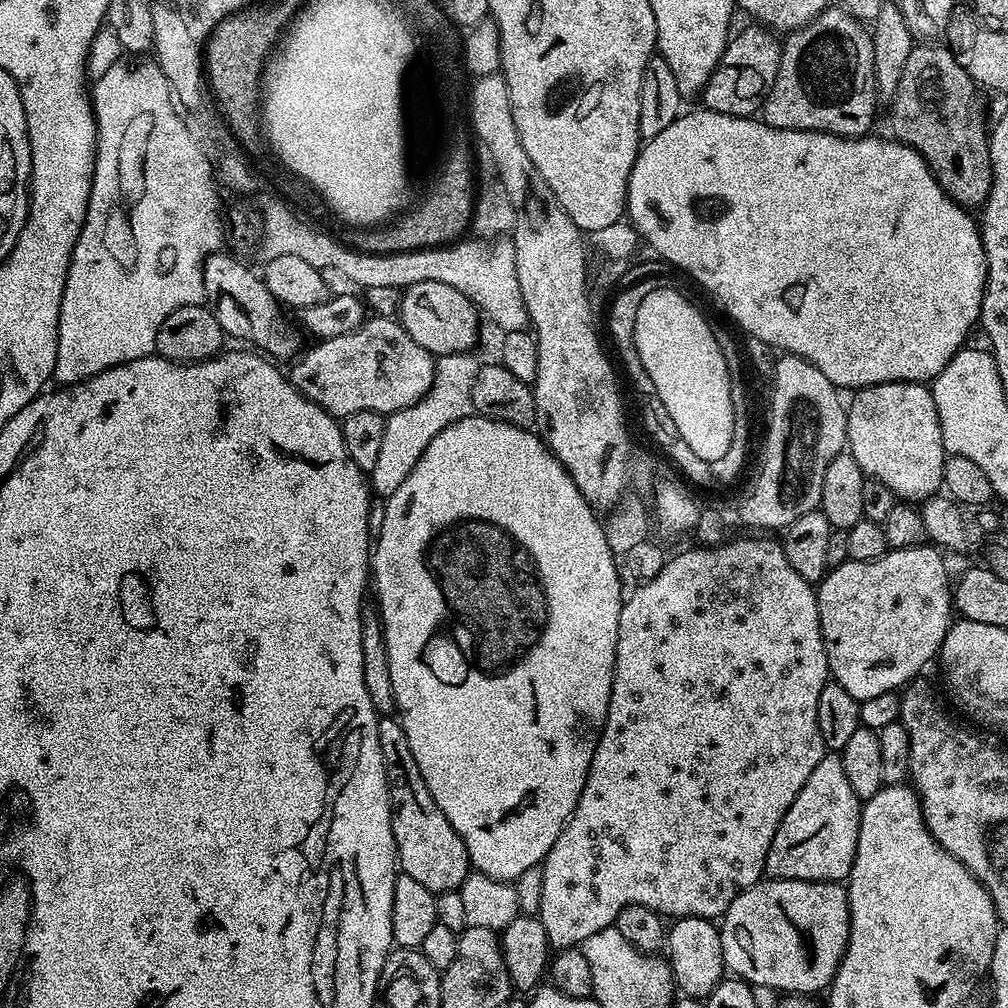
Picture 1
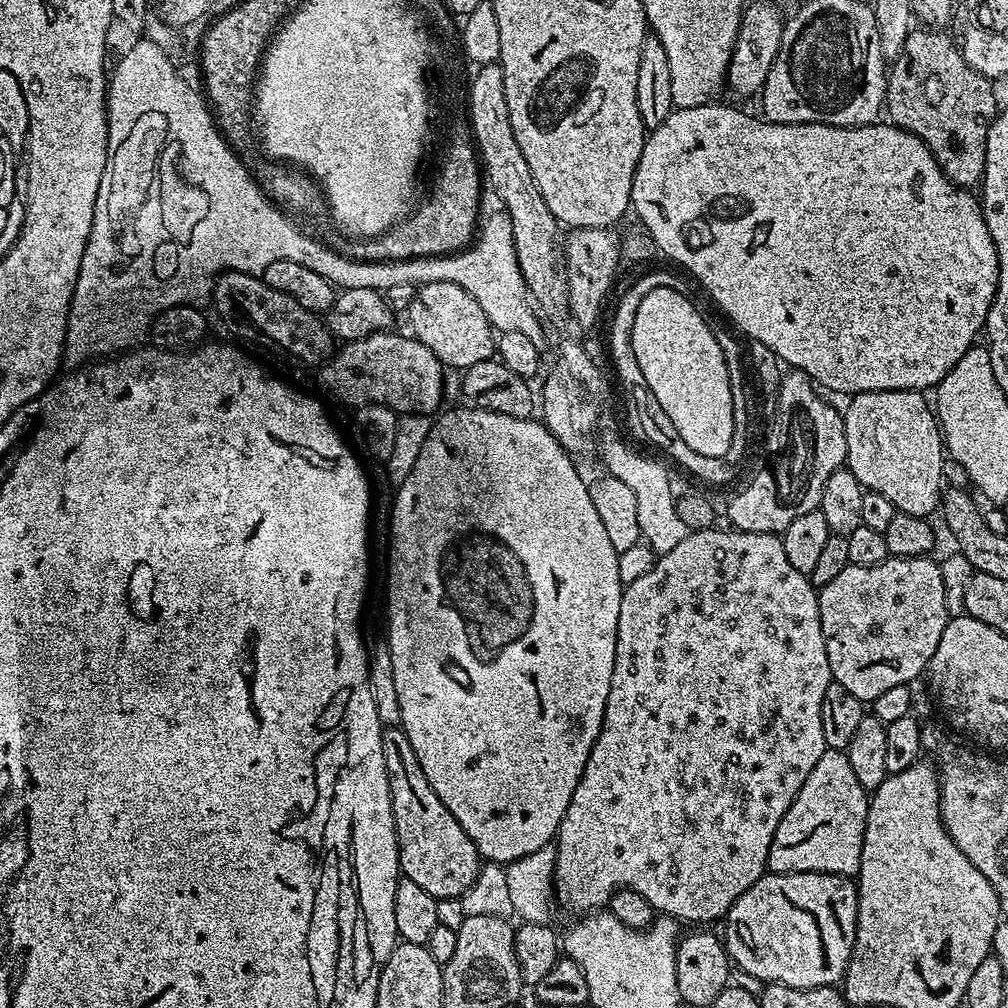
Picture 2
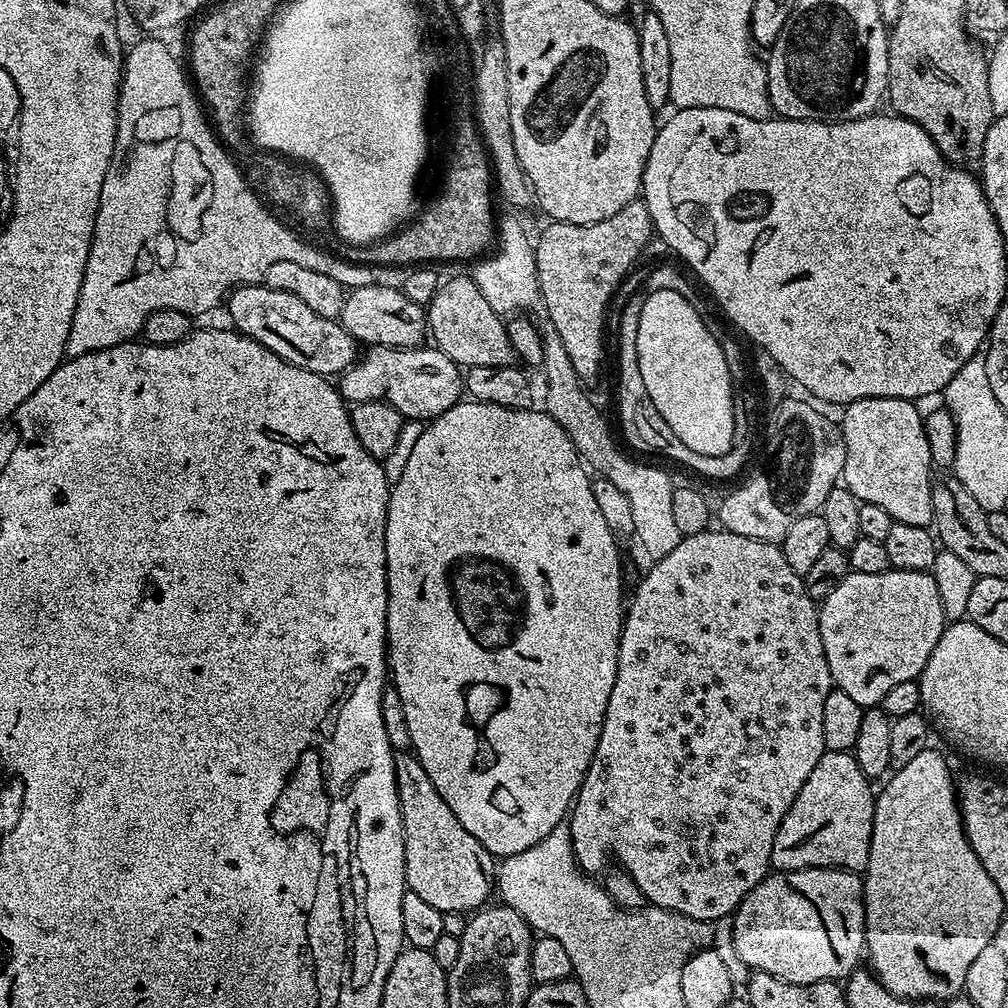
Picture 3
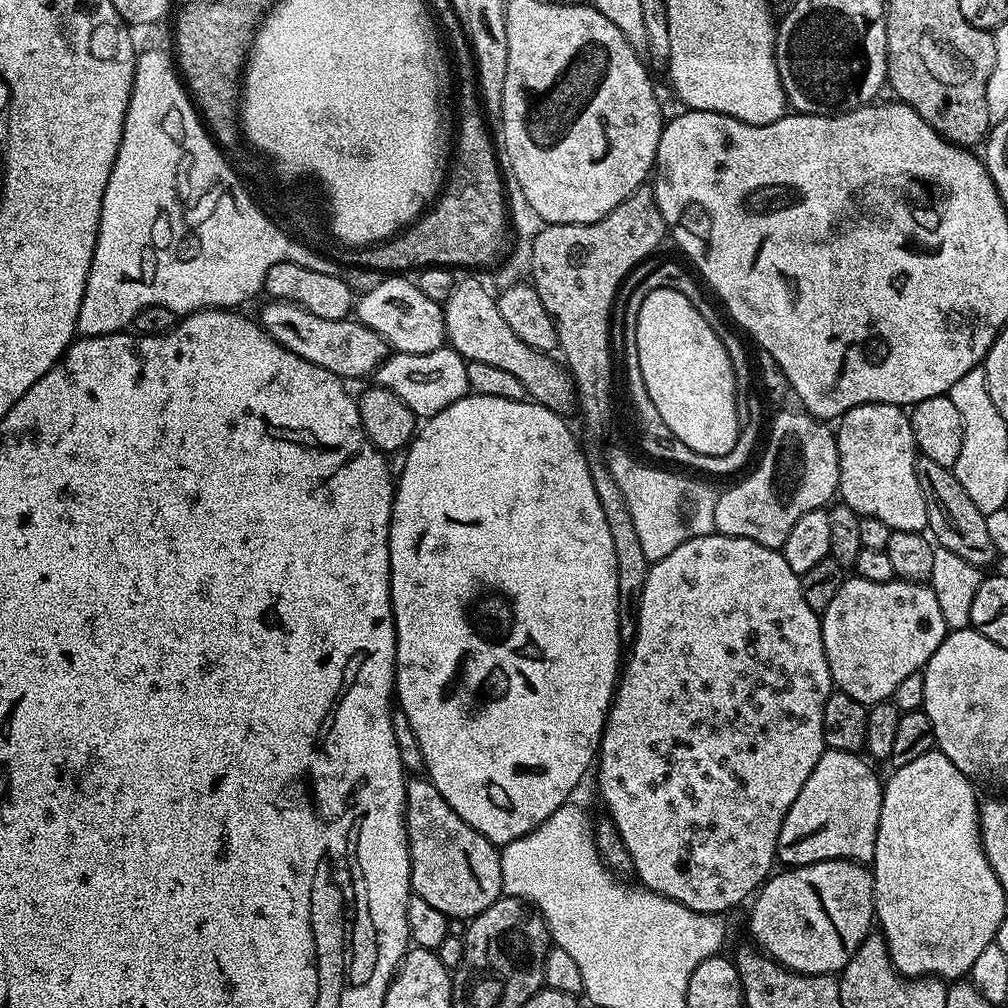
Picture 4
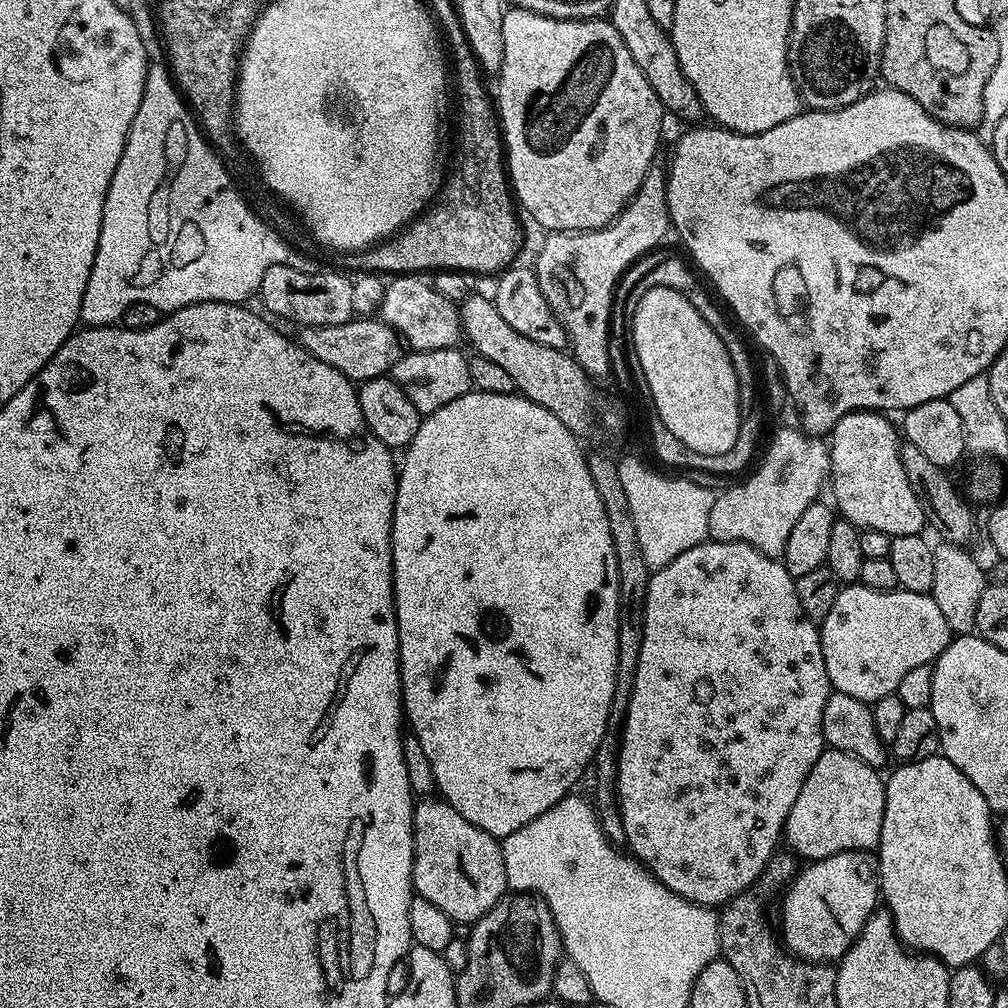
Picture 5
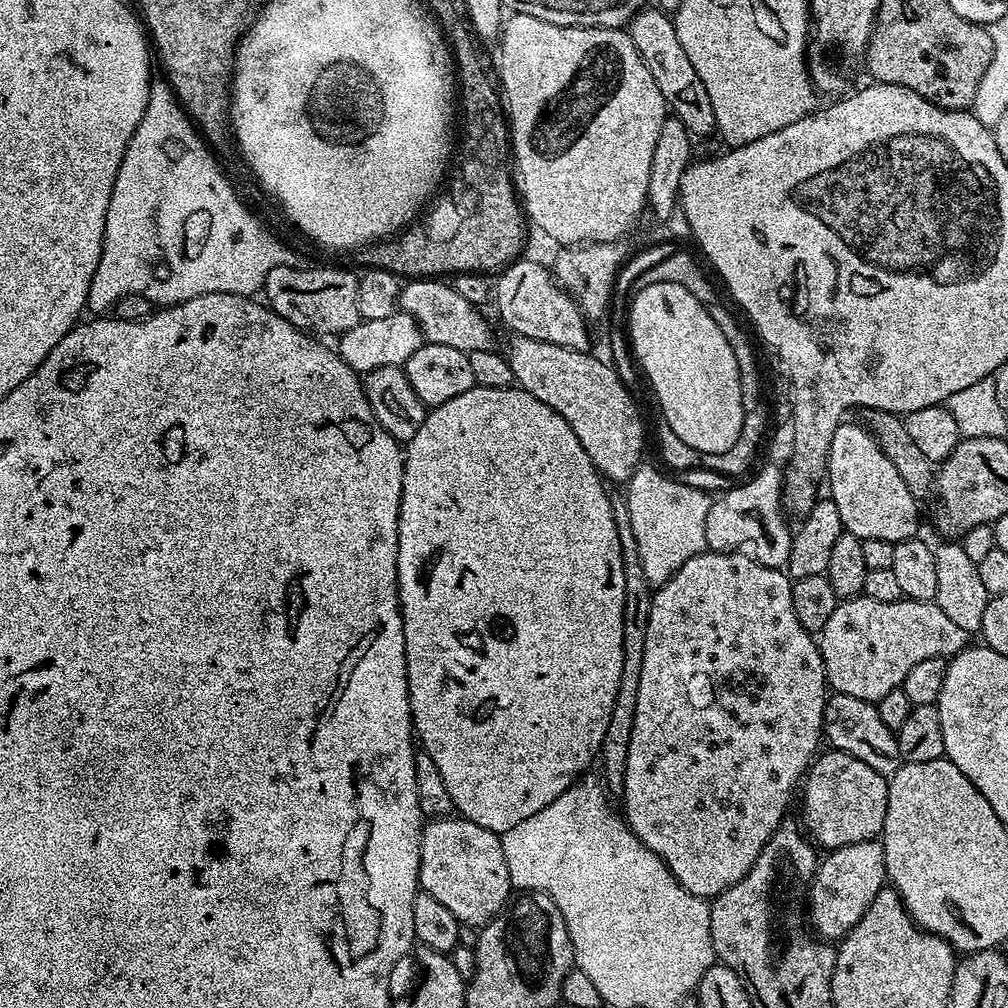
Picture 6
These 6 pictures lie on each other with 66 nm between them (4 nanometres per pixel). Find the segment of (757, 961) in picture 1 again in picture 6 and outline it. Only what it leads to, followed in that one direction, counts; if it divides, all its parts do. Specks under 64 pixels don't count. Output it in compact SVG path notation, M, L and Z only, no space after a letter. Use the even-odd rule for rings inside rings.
M879 839L854 842L850 846L831 849L819 861L806 900L806 916L817 937L828 942L839 941L864 917L870 902L886 887L888 871L884 845Z

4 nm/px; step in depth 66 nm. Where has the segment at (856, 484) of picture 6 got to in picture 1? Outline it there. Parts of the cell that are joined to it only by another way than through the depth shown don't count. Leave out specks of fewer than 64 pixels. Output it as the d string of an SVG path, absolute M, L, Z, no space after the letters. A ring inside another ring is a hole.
M886 382L855 393L852 405L847 405L848 443L847 451L861 467L865 477L890 486L892 493L904 502L923 502L929 496L937 495L944 483L944 462L946 453L942 442L942 430L938 422L938 410L934 406L931 387L921 382Z

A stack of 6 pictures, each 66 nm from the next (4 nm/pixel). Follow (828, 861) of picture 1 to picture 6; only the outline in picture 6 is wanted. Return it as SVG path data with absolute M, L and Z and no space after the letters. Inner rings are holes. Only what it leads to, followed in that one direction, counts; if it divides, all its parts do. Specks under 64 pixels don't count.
M835 750L827 751L821 751L813 759L802 784L802 824L807 835L821 849L824 847L824 850L877 839L883 833L886 822L888 780L882 774L878 774L878 770L870 770L866 762L858 762L858 758L850 754Z

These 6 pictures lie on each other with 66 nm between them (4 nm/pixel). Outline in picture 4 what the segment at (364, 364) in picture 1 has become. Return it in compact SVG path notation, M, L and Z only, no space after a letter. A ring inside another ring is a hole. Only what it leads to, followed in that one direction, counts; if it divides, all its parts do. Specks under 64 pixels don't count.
M450 346L439 348L430 354L392 352L376 369L374 380L379 387L398 394L398 398L406 402L406 406L416 417L427 418L469 395L467 369L468 361Z

